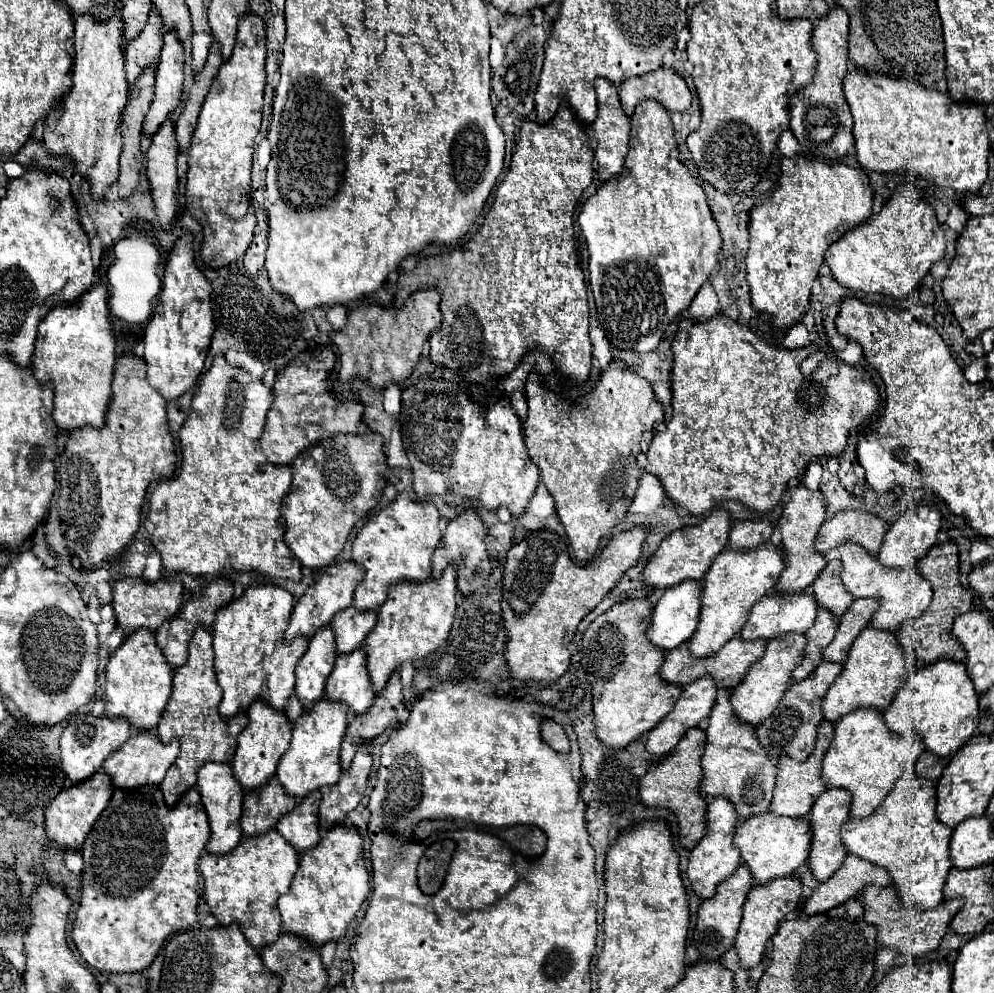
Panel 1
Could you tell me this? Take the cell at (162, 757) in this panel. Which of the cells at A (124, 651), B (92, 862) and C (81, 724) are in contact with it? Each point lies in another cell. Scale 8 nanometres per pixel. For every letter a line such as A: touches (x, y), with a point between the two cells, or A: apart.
A: touches (145, 730)
B: touches (136, 786)
C: touches (116, 750)

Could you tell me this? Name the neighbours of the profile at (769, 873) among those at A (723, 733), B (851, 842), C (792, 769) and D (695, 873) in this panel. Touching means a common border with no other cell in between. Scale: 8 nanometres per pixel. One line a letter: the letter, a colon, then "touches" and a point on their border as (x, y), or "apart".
A: touches (755, 814)
B: apart
C: touches (786, 816)
D: touches (735, 845)

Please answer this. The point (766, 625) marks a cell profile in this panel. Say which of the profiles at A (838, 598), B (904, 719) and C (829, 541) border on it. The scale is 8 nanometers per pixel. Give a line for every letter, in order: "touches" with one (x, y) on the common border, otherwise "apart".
A: touches (814, 598)
B: apart
C: apart

